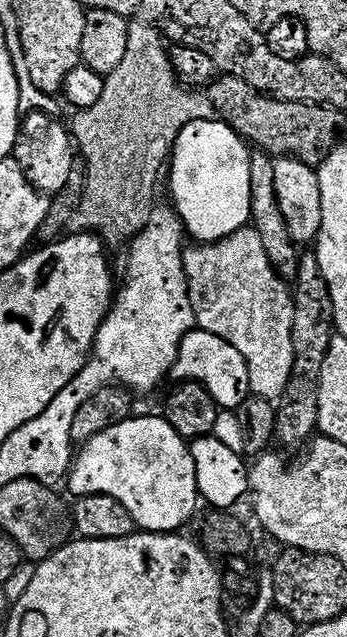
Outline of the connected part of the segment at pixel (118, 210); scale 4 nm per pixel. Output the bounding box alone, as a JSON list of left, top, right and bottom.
[68,23,213,245]

